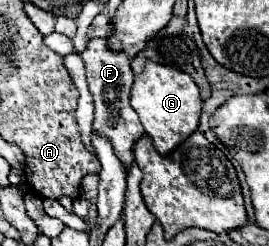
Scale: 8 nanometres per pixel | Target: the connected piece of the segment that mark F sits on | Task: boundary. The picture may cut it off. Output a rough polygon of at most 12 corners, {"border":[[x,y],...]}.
{"border":[[104,38],[80,54],[94,128],[124,170],[144,134],[130,108],[134,72]]}

